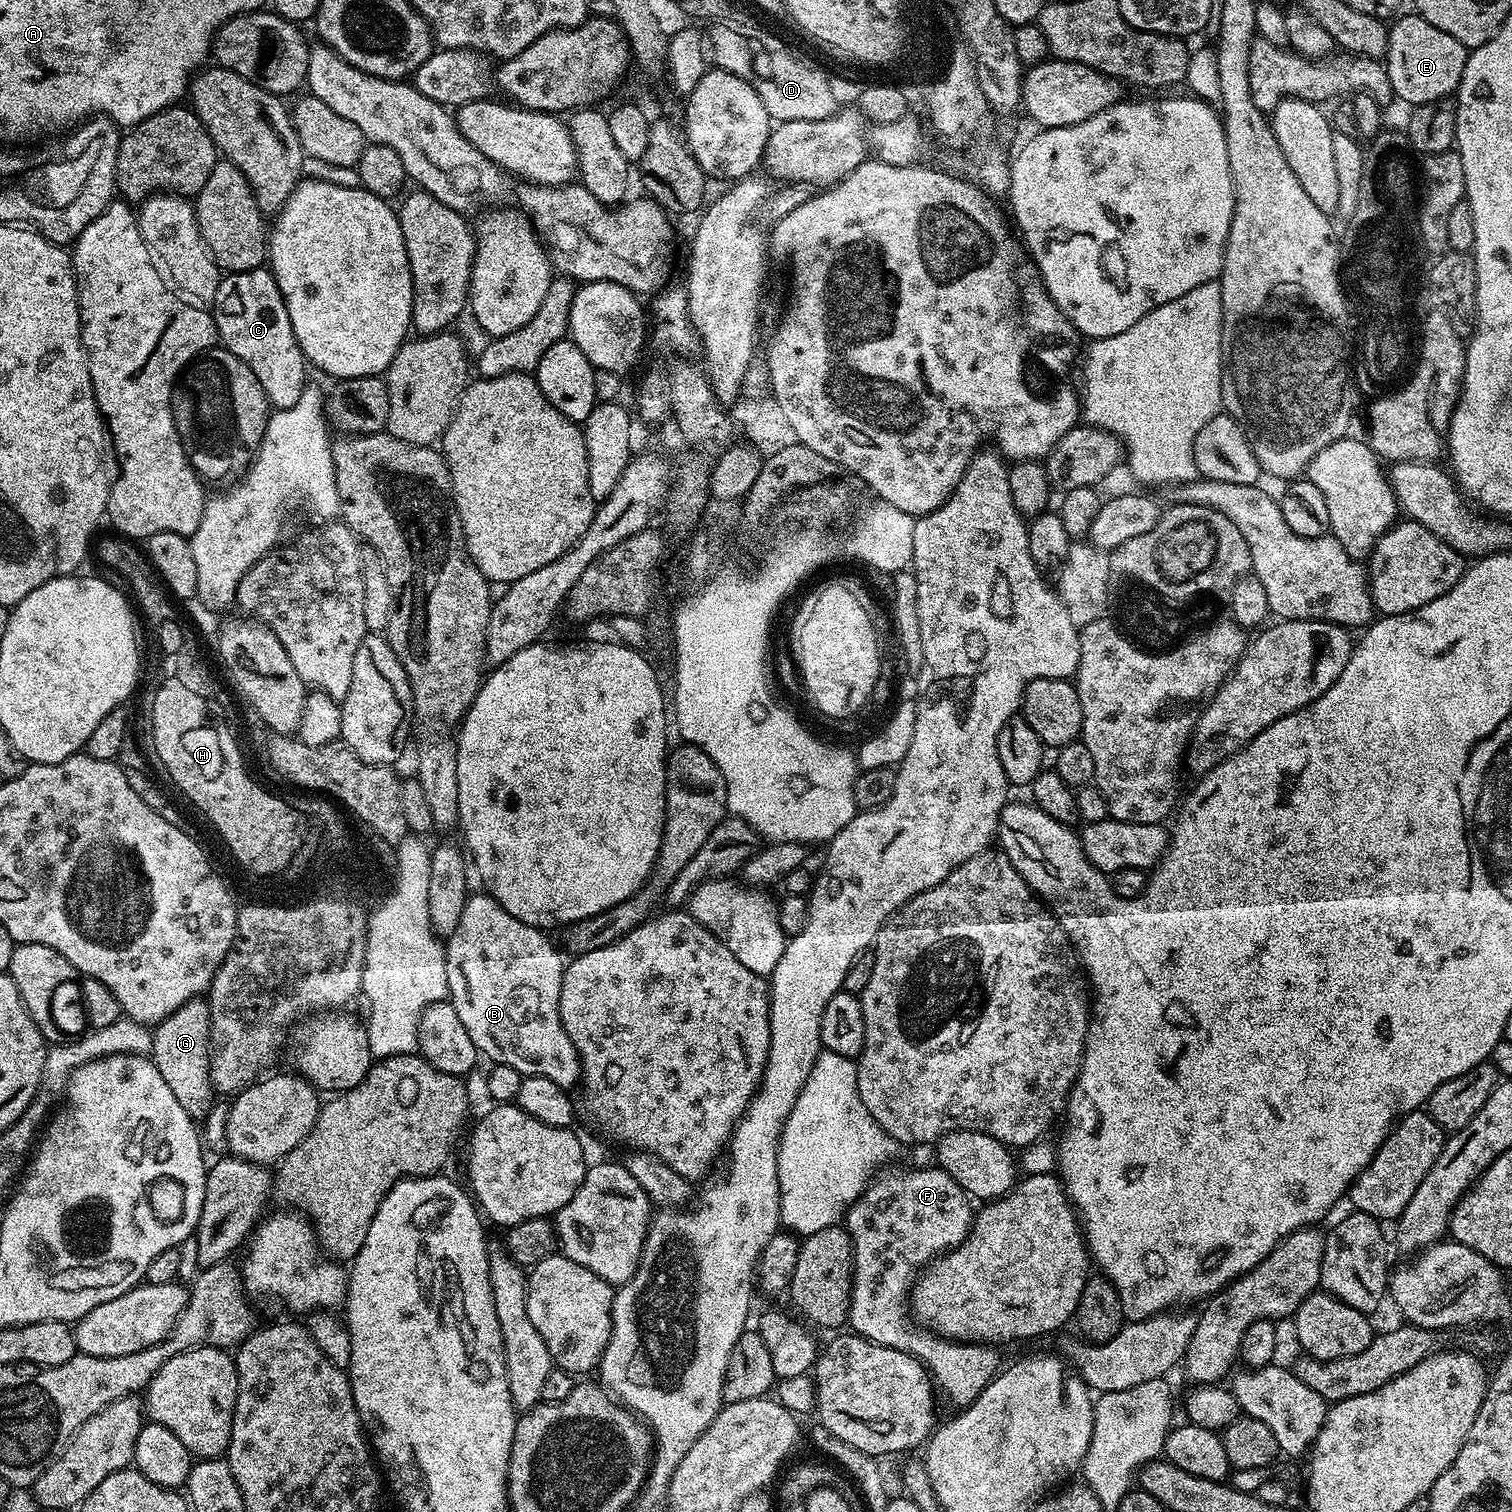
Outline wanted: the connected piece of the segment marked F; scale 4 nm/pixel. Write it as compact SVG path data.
M931 1166L932 1168L896 1168L893 1172L881 1171L865 1188L863 1194L857 1198L853 1204L848 1205L846 1209L846 1220L848 1216L848 1224L846 1223L846 1231L849 1238L852 1239L852 1289L848 1298L848 1318L847 1327L851 1329L857 1336L864 1336L870 1342L881 1344L882 1346L890 1346L894 1350L902 1350L906 1354L910 1354L915 1360L920 1361L925 1368L928 1369L928 1375L931 1376L935 1391L938 1393L939 1399L944 1400L952 1407L952 1410L963 1410L970 1407L978 1398L978 1394L982 1394L982 1390L986 1390L986 1386L996 1373L1001 1371L1000 1356L995 1347L990 1344L973 1344L971 1342L953 1342L937 1336L936 1333L928 1331L926 1328L920 1327L915 1319L910 1315L910 1293L912 1285L916 1283L916 1277L932 1263L938 1256L944 1255L945 1252L951 1252L953 1248L957 1248L961 1242L968 1237L968 1233L972 1230L972 1221L974 1219L974 1208L971 1208L970 1197L967 1192L963 1192L958 1186L958 1182L954 1182L954 1178L950 1178L950 1174L943 1172L939 1166Z

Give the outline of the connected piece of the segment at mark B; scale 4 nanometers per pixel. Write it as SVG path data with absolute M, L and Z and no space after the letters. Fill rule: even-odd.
M487 894L479 895L469 895L466 906L462 910L462 916L458 918L458 926L454 926L454 930L446 938L444 953L446 954L448 1000L454 1006L462 1026L466 1026L466 1034L470 1034L470 1042L474 1042L477 1053L481 1057L489 1056L489 1061L492 1064L514 1066L514 1070L518 1070L523 1077L541 1076L542 1078L550 1078L550 1082L558 1082L558 1086L569 1090L575 1089L575 1084L577 1087L581 1083L580 1059L574 1050L574 1042L570 1042L570 1038L562 1026L562 1018L560 1017L560 987L562 986L562 978L566 967L565 957L560 957L559 950L548 941L549 933L547 931L530 926L526 922L518 922L518 918L514 918L514 914L506 914L506 910L502 910L498 906L498 902L494 897Z

